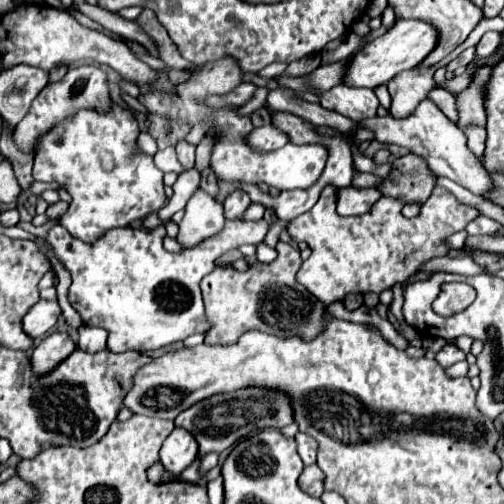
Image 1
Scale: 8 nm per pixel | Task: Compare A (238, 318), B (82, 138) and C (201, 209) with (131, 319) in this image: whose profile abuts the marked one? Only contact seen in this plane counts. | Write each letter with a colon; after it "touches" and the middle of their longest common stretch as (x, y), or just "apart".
A: touches (203, 301)
B: touches (83, 240)
C: touches (209, 237)

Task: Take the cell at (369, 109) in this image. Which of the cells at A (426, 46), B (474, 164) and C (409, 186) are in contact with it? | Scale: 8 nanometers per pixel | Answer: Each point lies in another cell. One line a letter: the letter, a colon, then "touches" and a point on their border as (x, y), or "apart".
A: touches (357, 87)
B: touches (366, 118)
C: apart

